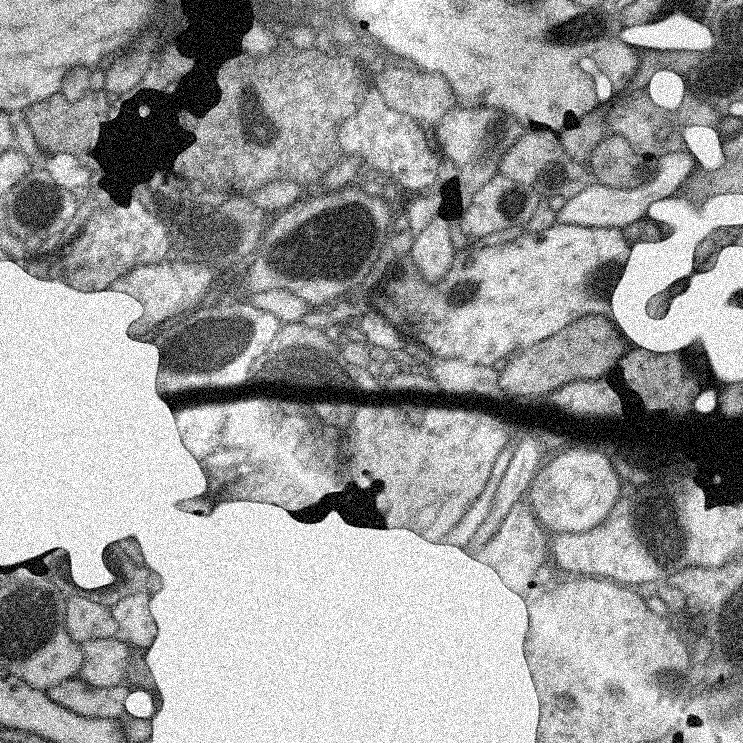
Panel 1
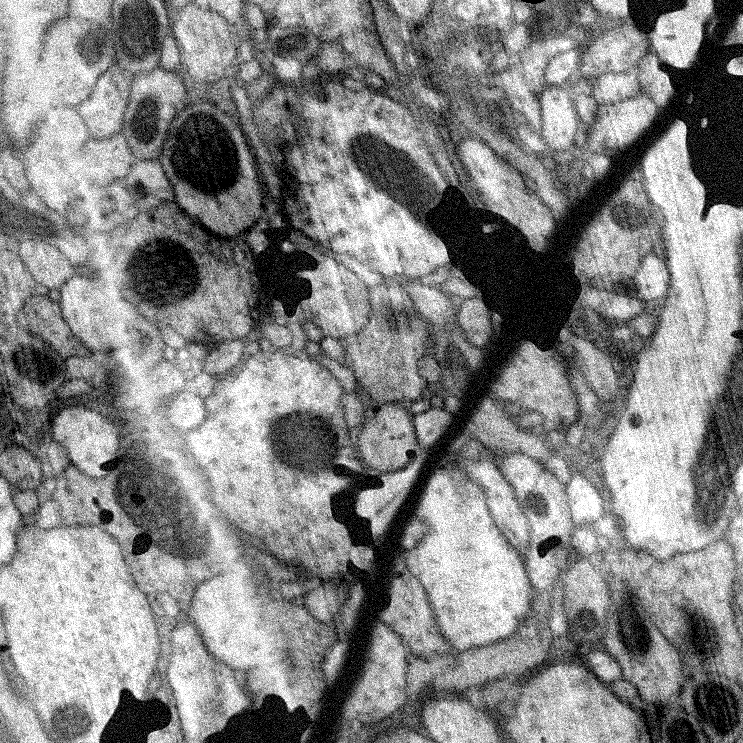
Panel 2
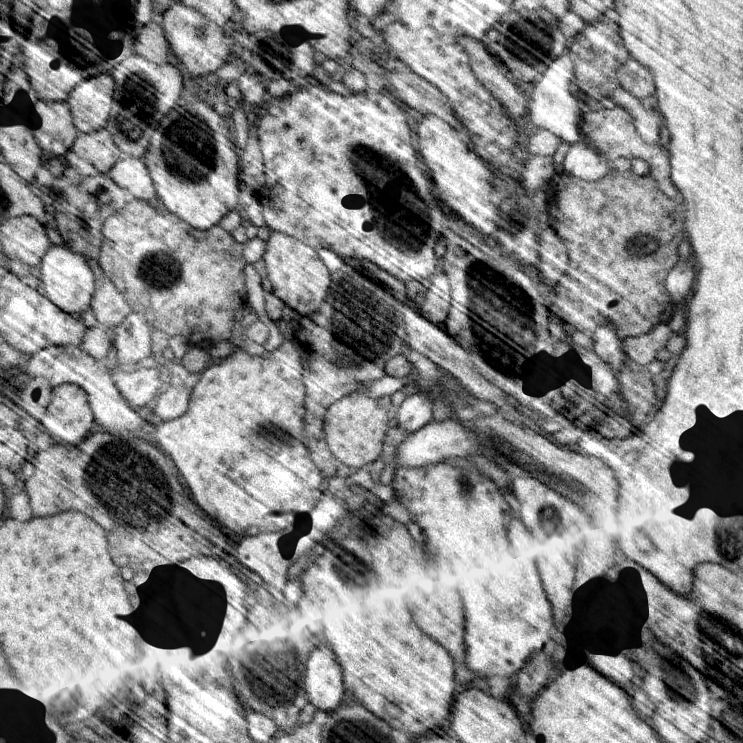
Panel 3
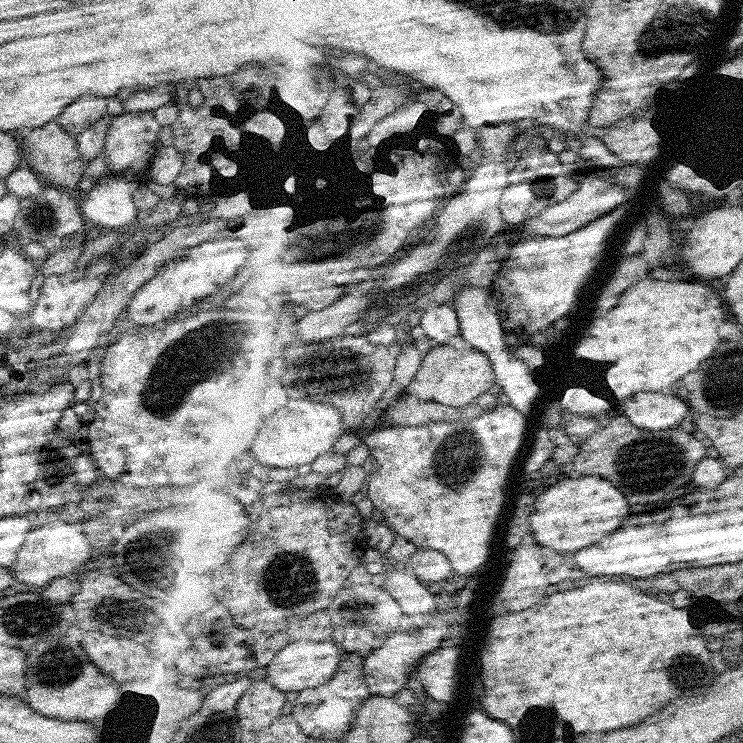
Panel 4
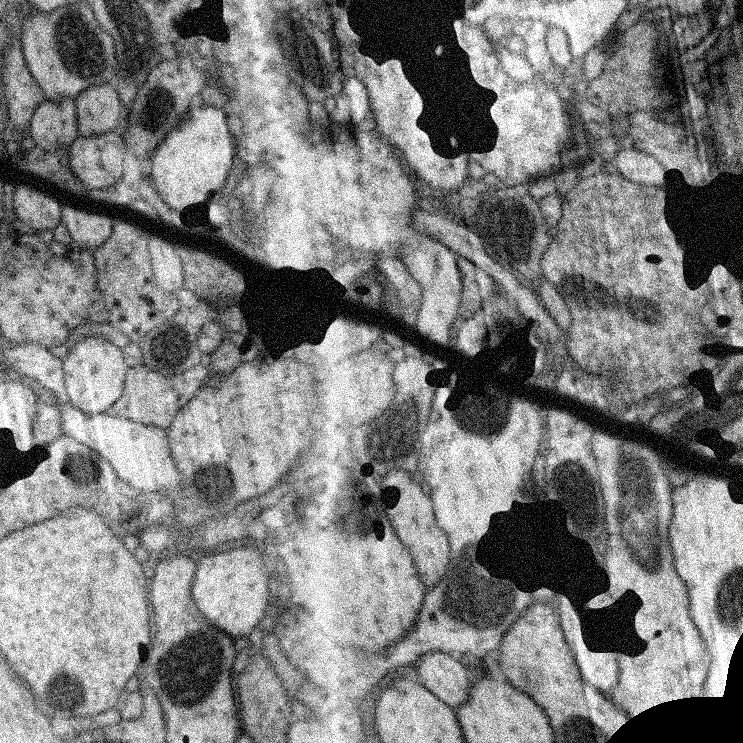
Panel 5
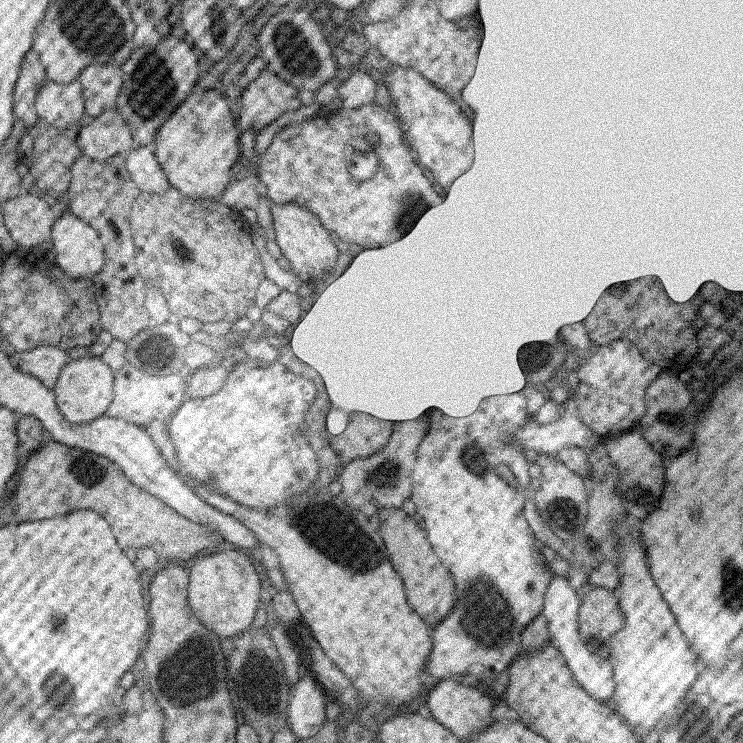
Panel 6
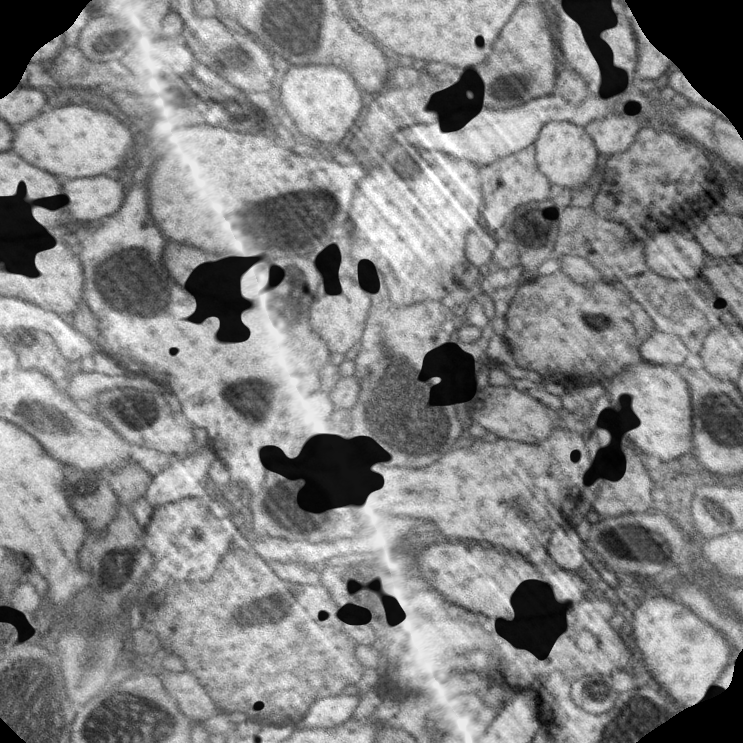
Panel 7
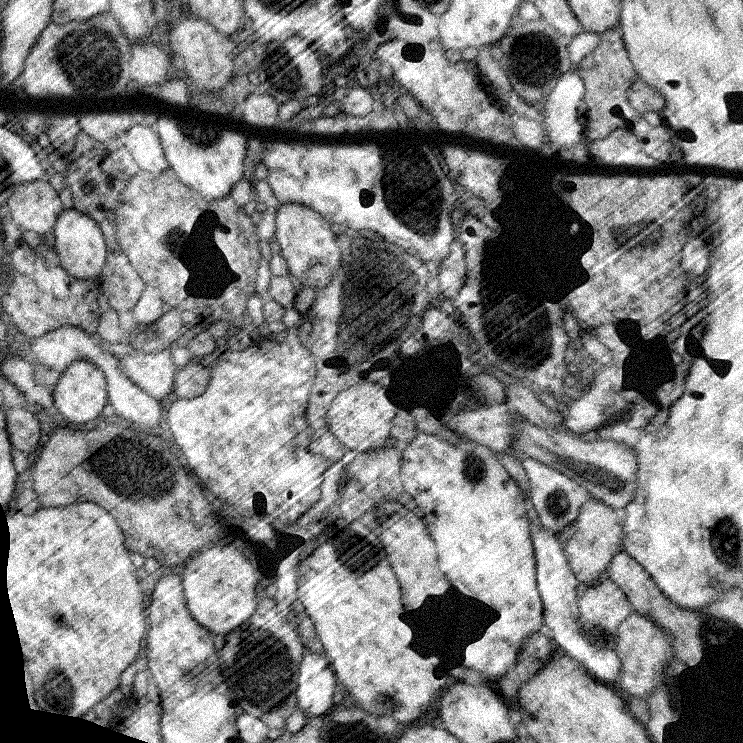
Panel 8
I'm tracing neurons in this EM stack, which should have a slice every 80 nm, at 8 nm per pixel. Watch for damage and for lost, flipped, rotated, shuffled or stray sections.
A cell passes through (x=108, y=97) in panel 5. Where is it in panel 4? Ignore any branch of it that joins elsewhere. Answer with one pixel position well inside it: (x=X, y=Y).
(x=119, y=657)

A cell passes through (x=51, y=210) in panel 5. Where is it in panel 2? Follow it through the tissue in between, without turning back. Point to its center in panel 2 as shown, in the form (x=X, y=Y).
(x=51, y=270)

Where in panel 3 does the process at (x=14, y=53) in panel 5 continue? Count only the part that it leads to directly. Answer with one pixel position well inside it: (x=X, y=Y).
(x=17, y=145)

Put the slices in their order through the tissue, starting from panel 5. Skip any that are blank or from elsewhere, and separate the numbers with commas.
5, 7, 6, 1, 8, 3, 4, 2

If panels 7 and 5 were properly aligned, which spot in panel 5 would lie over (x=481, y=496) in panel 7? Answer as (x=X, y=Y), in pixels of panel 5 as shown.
(x=373, y=200)

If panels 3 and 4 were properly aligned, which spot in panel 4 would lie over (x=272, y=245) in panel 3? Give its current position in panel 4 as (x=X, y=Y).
(x=257, y=459)

